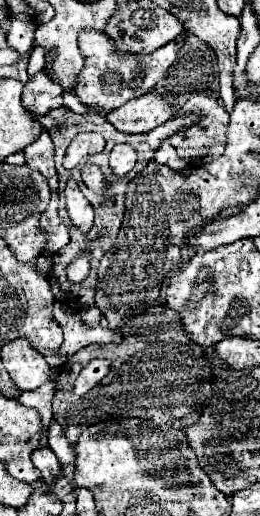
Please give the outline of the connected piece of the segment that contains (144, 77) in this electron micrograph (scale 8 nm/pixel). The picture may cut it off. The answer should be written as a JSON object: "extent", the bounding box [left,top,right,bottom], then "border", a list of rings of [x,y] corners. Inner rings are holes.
{"extent":[74,30,178,112],"border":[[[84,30],[78,38],[78,46],[80,46],[80,52],[84,58],[84,68],[76,76],[74,94],[80,98],[80,102],[84,106],[100,108],[104,112],[116,110],[116,108],[124,106],[128,100],[150,92],[156,86],[156,82],[166,76],[168,68],[172,66],[172,62],[178,56],[176,42],[170,42],[148,56],[132,54],[130,58],[118,58],[114,54],[114,50],[110,50],[110,42],[106,42],[106,36],[98,30]]]}

